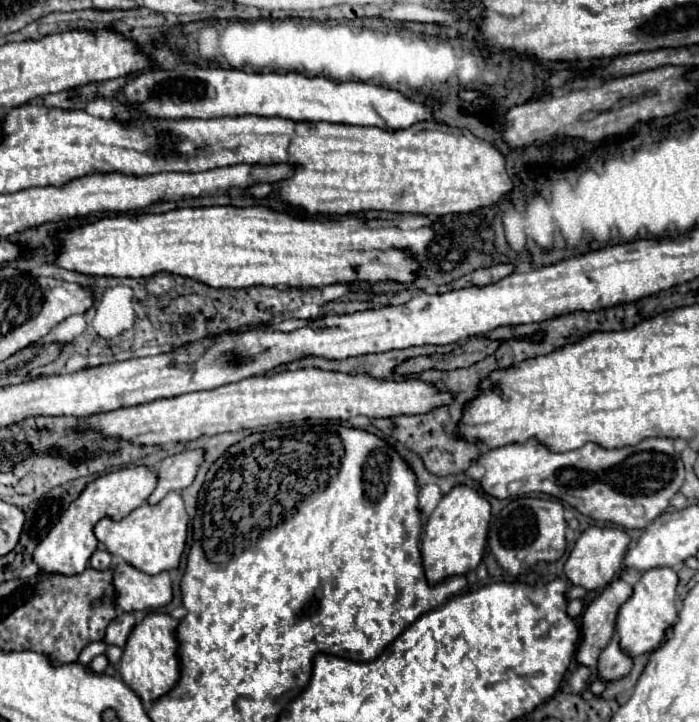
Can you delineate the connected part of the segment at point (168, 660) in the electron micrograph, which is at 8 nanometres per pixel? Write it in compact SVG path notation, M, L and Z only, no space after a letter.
M147 613L135 627L123 647L121 655L121 677L123 681L141 697L145 705L153 703L165 695L179 679L179 659L177 659L177 639L175 629L179 621L167 613Z

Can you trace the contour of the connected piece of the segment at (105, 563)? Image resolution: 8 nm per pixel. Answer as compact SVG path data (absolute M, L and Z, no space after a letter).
M97 549L97 551L91 555L89 565L91 565L93 569L105 571L105 569L111 569L111 561L113 561L113 555L111 555L107 549Z

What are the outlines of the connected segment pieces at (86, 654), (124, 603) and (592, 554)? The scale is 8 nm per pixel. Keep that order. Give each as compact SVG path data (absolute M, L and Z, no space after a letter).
M97 641L97 643L91 643L91 645L87 645L83 651L81 651L81 657L77 659L77 661L81 661L81 665L87 665L93 657L97 657L97 655L101 655L103 651L105 651L105 643L103 641Z
M123 561L113 567L113 587L117 589L115 605L125 613L159 609L173 599L169 573L147 575Z
M589 527L575 543L575 549L569 553L569 559L565 563L565 575L573 585L579 585L587 591L599 591L605 589L613 575L621 569L623 555L629 547L631 539L623 529L601 529L601 527Z

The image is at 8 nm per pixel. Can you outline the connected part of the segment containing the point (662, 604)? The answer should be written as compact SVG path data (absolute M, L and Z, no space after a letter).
M669 567L649 569L641 575L641 579L633 587L631 599L619 609L619 615L617 615L615 629L619 635L619 645L625 655L639 657L659 647L661 639L665 637L665 631L677 619L677 591L675 589L677 589L677 573Z

